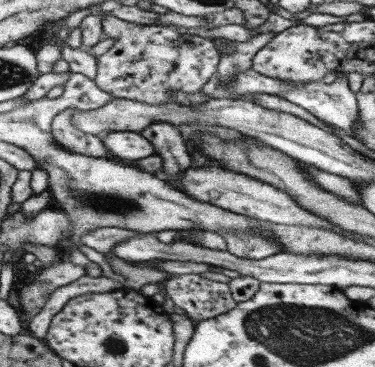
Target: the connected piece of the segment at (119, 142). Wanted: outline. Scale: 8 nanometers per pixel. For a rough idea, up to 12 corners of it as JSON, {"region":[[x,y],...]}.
{"region":[[108,132],[102,143],[110,155],[137,160],[154,154],[139,132]]}

